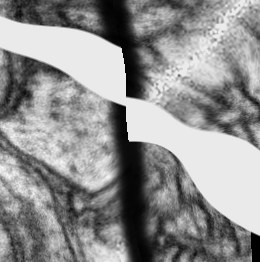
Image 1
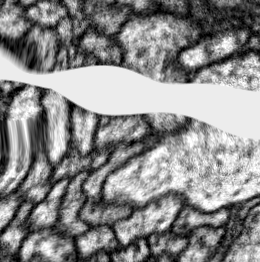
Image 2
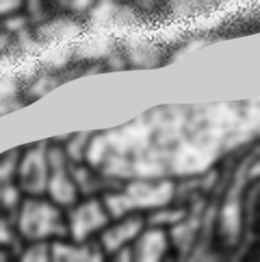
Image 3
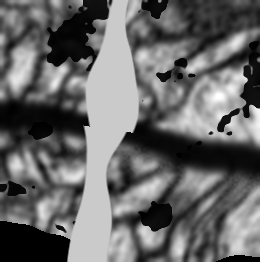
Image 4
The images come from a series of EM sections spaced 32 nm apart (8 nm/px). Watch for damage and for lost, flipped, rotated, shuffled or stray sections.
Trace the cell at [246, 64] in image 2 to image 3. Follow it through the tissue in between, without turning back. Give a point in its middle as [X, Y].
[222, 119]

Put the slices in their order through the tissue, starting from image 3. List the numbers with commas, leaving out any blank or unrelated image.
3, 1, 4, 2

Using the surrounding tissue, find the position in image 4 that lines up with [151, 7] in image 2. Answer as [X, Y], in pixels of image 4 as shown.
[153, 34]

